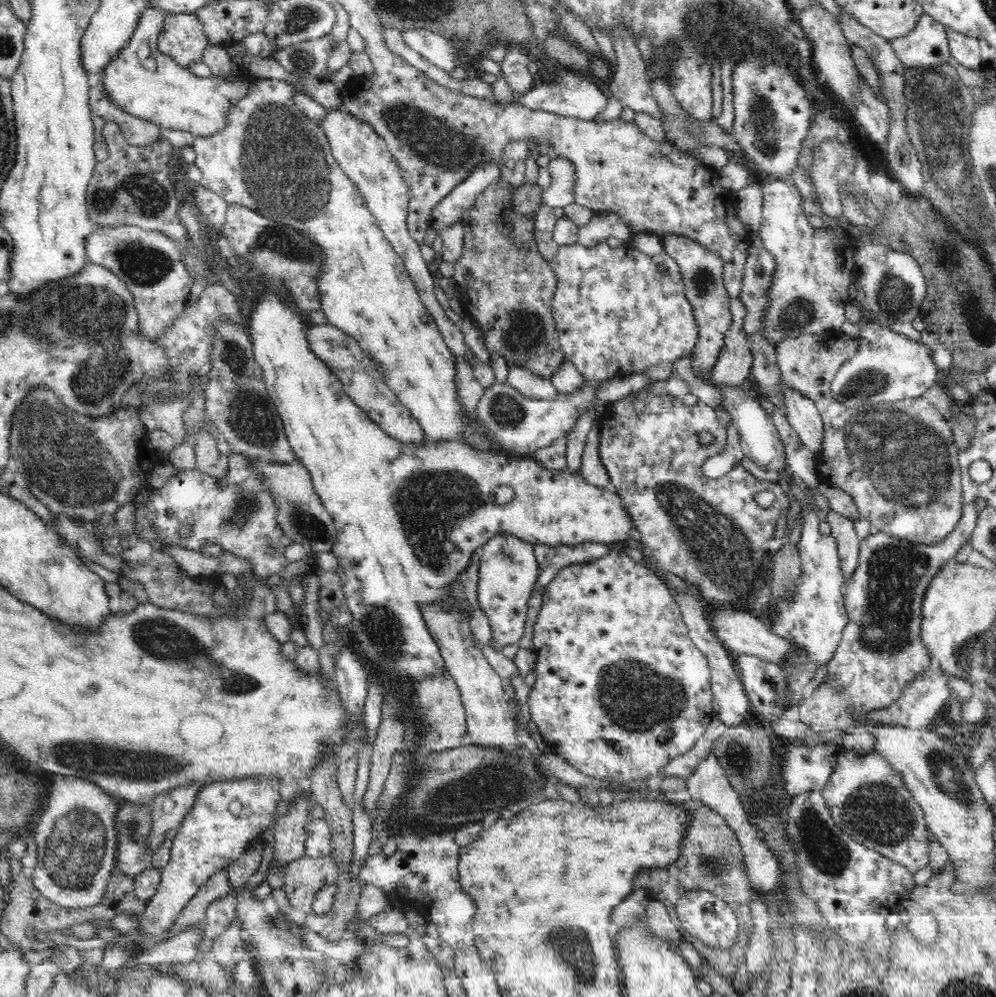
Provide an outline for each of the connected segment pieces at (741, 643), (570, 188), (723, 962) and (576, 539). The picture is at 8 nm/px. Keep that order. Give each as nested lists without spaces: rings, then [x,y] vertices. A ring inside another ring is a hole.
[[[716,606],[716,608],[708,607],[707,615],[712,617],[711,627],[728,652],[732,651],[734,654],[758,656],[763,660],[776,663],[778,666],[781,666],[786,658],[790,658],[790,656],[800,652],[796,644],[788,642],[782,636],[776,636],[762,620],[758,620],[755,615],[752,615],[746,609],[732,610],[723,606]]]
[[[562,156],[550,160],[548,167],[552,183],[541,192],[543,204],[552,208],[564,208],[575,202],[574,187],[576,187],[575,165]]]
[[[687,788],[669,792],[661,791],[656,801],[672,801],[674,805],[686,807],[690,822],[686,828],[686,836],[682,838],[682,852],[678,856],[679,860],[666,869],[644,869],[642,872],[638,872],[636,882],[649,892],[653,900],[659,900],[666,906],[671,920],[679,928],[676,903],[685,891],[700,889],[711,892],[732,907],[738,921],[738,936],[730,949],[717,954],[699,939],[684,935],[689,941],[694,940],[693,946],[699,951],[705,967],[713,966],[716,971],[720,971],[731,981],[734,973],[740,970],[740,966],[745,963],[746,944],[748,944],[748,940],[752,936],[752,928],[754,928],[749,902],[756,899],[761,900],[761,893],[752,887],[752,881],[746,872],[741,842],[736,836],[736,831],[732,830],[730,825],[726,823],[726,819],[699,800],[694,800]]]
[[[257,278],[260,281],[260,285],[264,286],[266,288],[266,292],[262,293],[260,298],[257,298],[256,300],[256,306],[248,307],[248,315],[250,315],[250,318],[248,321],[246,321],[246,330],[250,336],[250,340],[252,340],[252,346],[253,346],[253,353],[256,359],[256,362],[260,365],[260,368],[262,369],[262,372],[264,374],[264,379],[266,382],[266,388],[269,395],[272,397],[272,400],[274,401],[274,404],[276,405],[278,414],[281,416],[281,419],[283,420],[283,425],[285,428],[285,433],[287,436],[287,439],[289,440],[289,443],[291,444],[292,450],[295,452],[296,458],[299,462],[301,462],[307,469],[308,472],[311,474],[311,479],[313,482],[313,487],[315,490],[315,493],[322,499],[322,502],[324,503],[324,506],[326,507],[326,510],[330,513],[330,516],[332,516],[333,523],[336,527],[336,534],[335,539],[332,545],[332,554],[336,556],[338,559],[338,567],[336,567],[335,572],[337,572],[338,576],[340,577],[342,583],[343,583],[343,593],[346,598],[346,606],[348,606],[348,612],[352,614],[353,620],[353,627],[352,627],[352,633],[351,636],[354,637],[354,639],[358,640],[358,656],[360,656],[362,663],[364,663],[366,669],[369,665],[369,668],[377,674],[378,679],[382,680],[382,683],[384,683],[384,688],[389,686],[396,686],[396,684],[405,684],[405,686],[409,686],[409,694],[411,694],[410,697],[407,698],[407,707],[408,707],[408,715],[412,716],[412,720],[414,718],[418,718],[418,712],[419,709],[417,708],[417,704],[415,703],[416,700],[416,686],[426,678],[426,676],[436,676],[436,674],[446,674],[447,668],[444,664],[443,657],[441,656],[441,649],[439,648],[439,645],[435,642],[435,638],[433,638],[432,633],[430,633],[430,629],[428,629],[426,622],[423,618],[423,613],[421,612],[421,607],[424,607],[425,605],[448,605],[448,609],[451,608],[451,600],[453,600],[453,595],[451,594],[451,585],[453,582],[458,581],[459,577],[462,575],[462,572],[465,572],[466,566],[470,564],[470,559],[472,556],[472,553],[475,551],[480,551],[481,548],[492,538],[492,536],[498,534],[498,532],[501,532],[501,534],[512,534],[514,536],[517,536],[520,538],[520,540],[523,540],[524,542],[528,542],[532,545],[536,544],[542,544],[542,545],[548,545],[548,546],[576,546],[576,544],[584,544],[584,542],[598,542],[600,544],[619,544],[622,545],[624,542],[628,542],[630,540],[630,532],[632,532],[632,528],[634,528],[634,525],[632,525],[632,519],[630,519],[630,513],[626,511],[626,507],[624,507],[624,501],[622,501],[622,497],[616,493],[610,486],[605,488],[599,488],[592,484],[589,484],[585,479],[584,476],[580,471],[577,473],[572,473],[568,467],[565,469],[562,469],[561,471],[552,471],[552,469],[544,468],[538,461],[536,461],[534,458],[532,458],[531,455],[529,456],[523,456],[523,455],[513,455],[512,453],[507,453],[506,451],[502,451],[500,449],[492,450],[490,452],[484,452],[483,450],[476,450],[472,448],[471,446],[468,446],[465,442],[460,442],[459,440],[429,440],[426,438],[422,444],[414,444],[413,442],[410,442],[410,444],[404,444],[403,442],[400,442],[399,440],[394,440],[391,436],[388,436],[384,430],[382,430],[372,419],[368,418],[366,416],[366,413],[357,405],[352,402],[352,399],[349,398],[349,396],[344,392],[344,387],[341,387],[341,382],[337,378],[336,375],[333,375],[333,372],[331,371],[331,368],[323,361],[318,358],[310,348],[308,339],[306,338],[306,326],[304,326],[304,322],[302,321],[302,318],[300,315],[298,315],[297,309],[291,309],[290,304],[284,301],[284,298],[280,296],[279,289],[275,288],[274,284],[271,284],[270,282],[266,282],[266,279],[264,278]],[[501,486],[510,486],[510,488],[513,488],[514,490],[514,498],[511,502],[508,502],[504,505],[498,505],[495,503],[494,498],[492,497],[492,491],[495,488],[501,487]]]

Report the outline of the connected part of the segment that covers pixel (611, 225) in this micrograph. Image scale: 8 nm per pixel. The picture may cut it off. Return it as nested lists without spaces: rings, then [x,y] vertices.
[[[594,211],[590,222],[578,229],[577,244],[586,248],[594,248],[598,244],[606,243],[609,237],[624,242],[631,241],[634,236],[632,229],[615,212]]]

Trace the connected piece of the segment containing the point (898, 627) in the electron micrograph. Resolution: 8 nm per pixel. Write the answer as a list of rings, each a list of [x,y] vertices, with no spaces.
[[[974,502],[963,508],[958,526],[938,544],[928,545],[900,540],[884,532],[877,532],[861,539],[859,561],[853,570],[850,584],[846,586],[845,610],[849,622],[844,627],[835,656],[827,664],[827,681],[816,687],[810,697],[799,704],[800,721],[809,727],[811,734],[840,729],[846,731],[855,724],[857,713],[886,710],[902,695],[905,686],[920,673],[932,666],[931,655],[920,636],[923,622],[922,606],[925,595],[938,570],[955,558],[958,551],[970,541],[977,525],[979,509]]]

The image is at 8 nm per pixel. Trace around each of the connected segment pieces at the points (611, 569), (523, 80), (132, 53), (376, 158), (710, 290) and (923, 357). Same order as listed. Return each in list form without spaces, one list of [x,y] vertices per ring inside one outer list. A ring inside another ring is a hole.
[[[622,546],[620,550],[612,548],[612,552],[608,552],[598,560],[570,564],[558,572],[544,592],[542,609],[533,628],[532,650],[537,657],[536,680],[528,696],[532,721],[538,726],[538,732],[547,746],[586,776],[617,783],[629,783],[659,775],[670,761],[693,749],[696,741],[707,731],[714,718],[709,662],[689,638],[680,605],[676,603],[667,584],[652,569],[632,560]]]
[[[512,47],[501,63],[501,72],[513,90],[525,93],[532,88],[532,74],[528,71],[528,63],[533,59],[527,47]]]
[[[148,7],[142,12],[134,36],[120,54],[106,64],[100,83],[114,103],[131,116],[161,128],[190,132],[195,138],[213,136],[228,127],[231,107],[244,99],[248,88],[260,78],[247,73],[200,77],[180,66],[157,47],[160,30],[168,14],[168,11],[156,7]],[[150,56],[156,59],[156,70],[150,71],[144,66],[144,62],[150,62]]]
[[[328,110],[326,118],[319,122],[319,126],[326,134],[326,139],[331,146],[331,153],[336,163],[340,165],[342,171],[361,192],[361,195],[367,202],[369,211],[376,217],[384,237],[388,240],[392,249],[404,261],[406,270],[413,280],[418,294],[421,296],[421,301],[426,305],[428,312],[436,321],[446,344],[455,356],[459,356],[466,361],[470,360],[472,352],[466,344],[460,325],[456,325],[446,315],[444,308],[434,294],[434,285],[438,276],[428,269],[428,263],[424,260],[421,253],[422,244],[412,239],[412,236],[409,234],[409,228],[407,227],[409,188],[405,184],[401,174],[402,171],[389,151],[387,144],[373,130],[370,124],[361,121],[345,110]]]
[[[658,235],[664,252],[674,257],[684,281],[684,293],[692,305],[698,325],[698,342],[691,354],[691,365],[696,377],[710,375],[718,358],[728,329],[732,326],[731,296],[725,287],[724,261],[716,253],[682,235]]]
[[[863,320],[861,331],[857,336],[859,347],[856,354],[840,366],[831,385],[832,397],[850,408],[862,408],[866,404],[880,404],[880,402],[900,402],[906,398],[918,398],[934,387],[943,374],[929,354],[929,350],[922,342],[908,338],[905,334],[890,331],[874,321]]]

